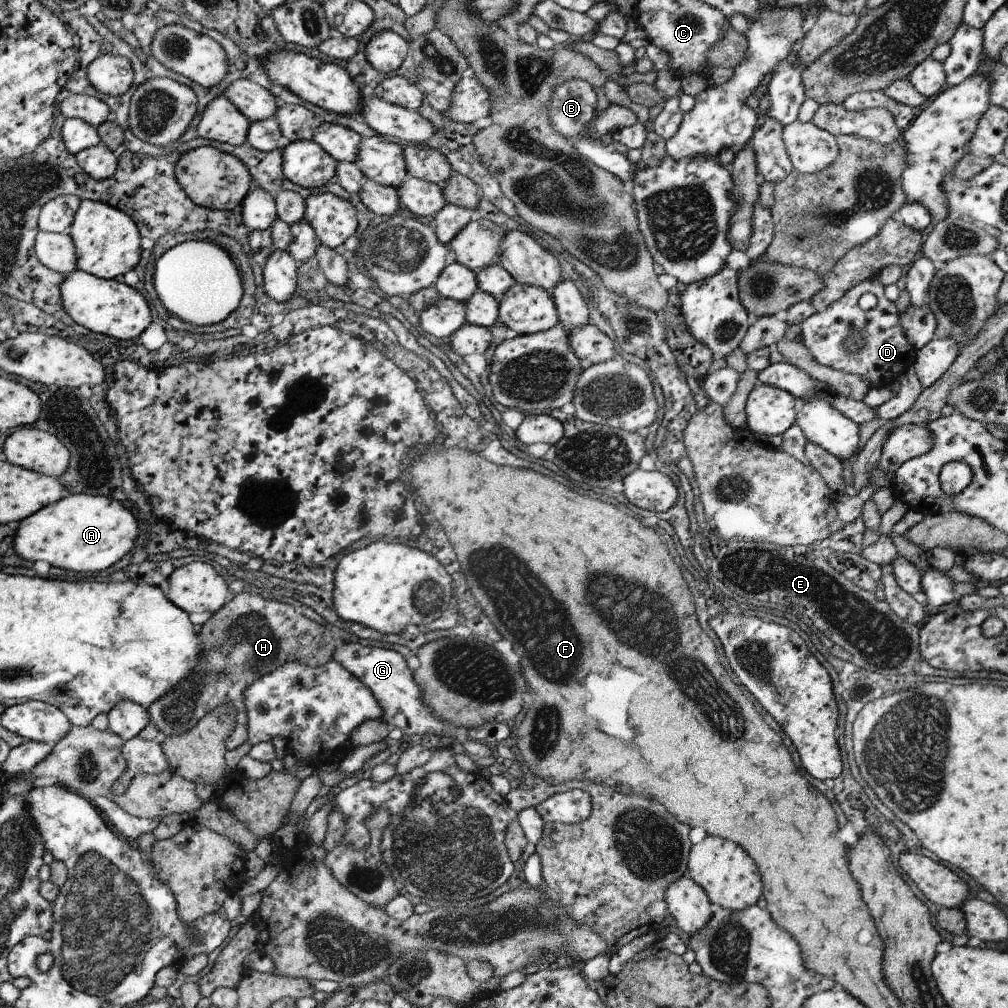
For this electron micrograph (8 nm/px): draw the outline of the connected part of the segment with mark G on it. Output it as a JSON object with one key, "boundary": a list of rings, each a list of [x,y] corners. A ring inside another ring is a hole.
{"boundary":[[[344,642],[344,646],[333,651],[332,660],[340,663],[340,666],[351,671],[356,678],[361,679],[372,691],[378,705],[383,709],[381,718],[386,721],[390,728],[400,728],[403,734],[440,734],[442,730],[448,730],[449,723],[437,719],[431,711],[422,704],[421,690],[412,676],[412,671],[406,665],[407,658],[396,650],[390,648],[378,648],[363,646],[358,642]]]}

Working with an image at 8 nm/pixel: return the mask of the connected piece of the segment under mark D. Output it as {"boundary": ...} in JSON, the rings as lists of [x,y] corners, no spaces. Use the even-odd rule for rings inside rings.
{"boundary":[[[877,276],[862,281],[850,288],[840,300],[833,302],[826,310],[815,312],[799,324],[801,342],[816,362],[831,369],[858,375],[870,385],[870,388],[880,388],[897,380],[899,374],[904,373],[915,362],[918,352],[902,328],[895,302],[888,300],[884,295],[884,287]],[[868,292],[876,296],[877,304],[874,308],[863,310],[858,305],[858,300]],[[854,329],[863,334],[865,345],[860,351],[850,353],[847,350],[847,338],[851,337]]]}

